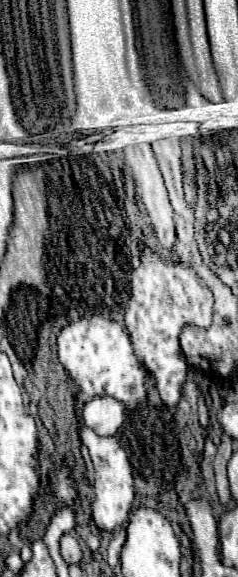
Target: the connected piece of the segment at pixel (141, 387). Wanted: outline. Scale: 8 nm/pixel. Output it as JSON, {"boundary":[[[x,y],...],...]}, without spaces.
{"boundary":[[[83,316],[61,330],[57,336],[57,352],[59,362],[69,372],[69,378],[79,386],[79,402],[87,404],[95,396],[115,396],[117,400],[123,400],[129,412],[147,400],[147,370],[137,362],[129,334],[121,324],[101,316],[89,316],[87,320]]]}

